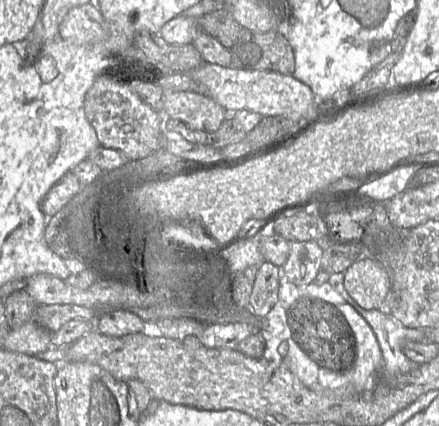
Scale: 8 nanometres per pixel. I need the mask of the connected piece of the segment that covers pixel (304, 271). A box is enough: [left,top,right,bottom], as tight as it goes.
[282,241,322,287]

